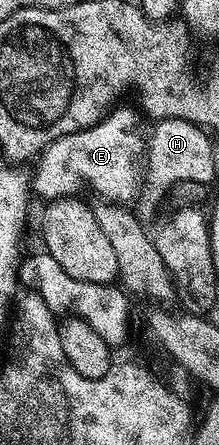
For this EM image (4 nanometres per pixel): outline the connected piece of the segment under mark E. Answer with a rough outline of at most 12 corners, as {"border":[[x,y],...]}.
{"border":[[115,108],[38,155],[33,190],[65,198],[79,178],[120,204],[141,181],[139,118]]}

